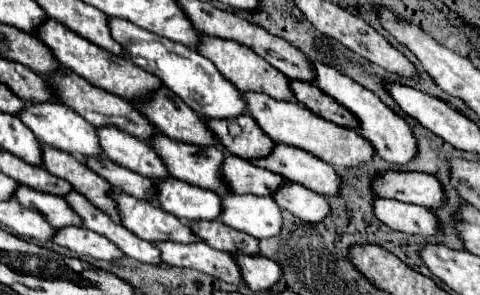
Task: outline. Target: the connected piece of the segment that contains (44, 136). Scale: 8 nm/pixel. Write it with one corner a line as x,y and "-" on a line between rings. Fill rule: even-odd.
41,102
41,104
25,104
25,112
21,112
21,116
17,116
35,136
39,142
59,148
63,152
69,152
77,158
87,158
87,156
103,156
103,150
99,148
97,142
97,134
95,128
81,118
77,112
73,112
71,108
59,104
59,102

